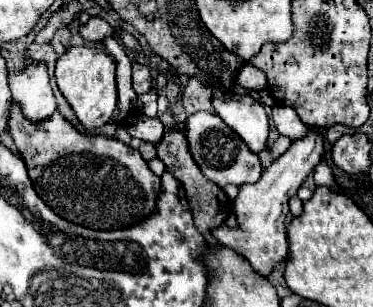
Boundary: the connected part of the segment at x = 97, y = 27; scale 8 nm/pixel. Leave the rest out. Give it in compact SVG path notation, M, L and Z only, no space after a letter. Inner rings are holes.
M91 17L91 19L87 21L87 25L81 25L81 27L79 27L79 33L81 33L83 39L93 41L93 43L99 43L99 41L103 41L105 37L111 37L111 35L113 35L113 29L111 29L111 25L109 25L107 21L103 21L103 19L99 19L99 17Z

